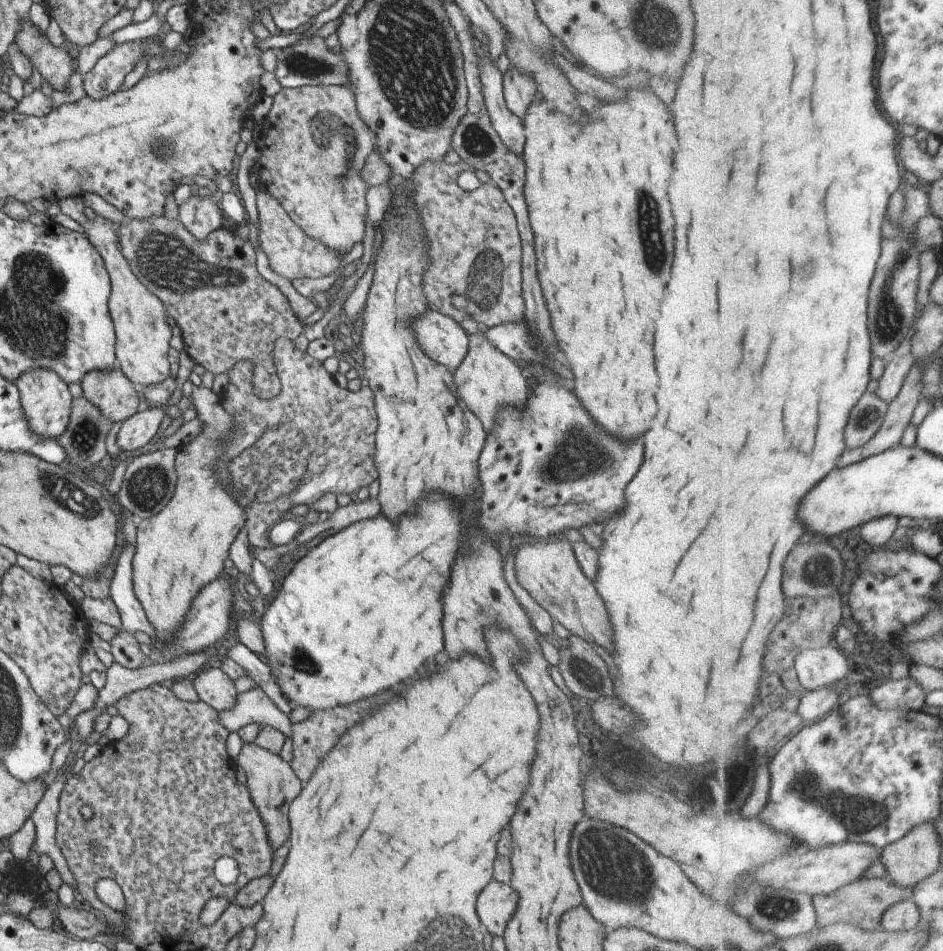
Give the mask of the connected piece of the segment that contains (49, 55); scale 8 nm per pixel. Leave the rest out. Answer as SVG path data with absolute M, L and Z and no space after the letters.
M23 19L12 43L53 91L65 90L75 62L63 48L49 42L38 24Z

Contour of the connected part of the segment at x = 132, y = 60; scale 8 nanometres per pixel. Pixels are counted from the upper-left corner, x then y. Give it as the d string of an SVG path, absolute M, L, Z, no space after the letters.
M135 40L128 43L122 43L115 45L112 49L109 49L106 53L98 52L98 57L95 64L88 70L83 77L82 87L91 100L98 101L102 98L108 97L111 93L119 91L119 86L123 84L123 78L127 76L127 73L133 68L133 65L141 58L147 56L147 54L153 54L158 49L157 44L142 43L142 40Z

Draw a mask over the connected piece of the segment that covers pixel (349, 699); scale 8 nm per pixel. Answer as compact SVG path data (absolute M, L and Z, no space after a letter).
M429 494L415 504L415 512L401 514L393 524L380 512L375 516L348 524L345 528L326 536L301 556L285 575L283 582L266 607L260 608L255 615L264 640L267 666L271 669L280 691L288 698L292 708L305 707L311 712L321 712L337 705L348 705L361 698L369 698L405 678L411 678L419 664L443 650L441 638L441 588L449 582L449 572L457 554L457 548L465 534L465 520L461 518L461 506L443 494Z

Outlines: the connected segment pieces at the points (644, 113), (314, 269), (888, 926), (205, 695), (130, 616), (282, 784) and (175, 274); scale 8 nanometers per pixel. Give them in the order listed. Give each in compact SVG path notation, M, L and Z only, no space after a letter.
M647 88L643 92L627 92L625 98L615 102L599 102L587 94L577 94L577 104L583 108L583 120L571 122L567 115L555 110L541 96L535 96L523 115L523 132L525 142L521 151L524 162L523 196L528 212L528 221L533 235L536 271L540 282L541 292L545 296L545 304L551 318L551 330L555 334L559 350L565 356L571 372L573 372L573 392L577 394L579 402L591 414L591 418L601 424L609 434L617 434L619 438L633 438L643 434L653 416L655 416L655 400L653 394L657 390L657 374L653 364L653 322L657 318L657 306L663 296L663 288L667 284L667 272L673 260L673 218L667 198L667 180L669 180L669 164L671 154L675 148L675 132L673 132L673 116L669 114L667 106Z
M267 191L256 192L256 210L258 226L258 244L267 257L269 268L284 276L287 280L293 278L323 278L335 272L343 258L343 253L336 253L326 247L320 240L307 236L289 218L283 207Z
M905 899L891 906L882 918L882 930L906 933L921 925L922 914L914 899Z
M203 668L192 676L191 682L200 700L213 710L226 711L235 706L233 681L221 669Z
M126 543L122 546L117 556L114 572L108 585L108 597L117 607L121 628L124 631L143 632L155 643L154 630L149 624L143 609L132 589L131 561L134 553L134 544Z
M254 742L250 745L242 743L239 756L233 760L235 766L241 766L246 778L246 787L264 827L266 842L271 852L279 848L285 840L288 840L288 806L299 794L301 788L300 780L294 775L294 771L288 763L281 760L279 755L268 750L259 748Z
M161 215L160 217L149 217L148 219L131 219L120 221L119 226L116 228L118 234L118 243L120 244L121 254L125 257L125 260L132 268L133 274L145 285L147 290L150 290L159 301L163 303L164 310L168 316L173 317L176 325L179 326L182 334L182 342L184 344L184 350L190 356L190 358L197 364L203 366L205 370L208 370L213 375L227 372L235 363L241 361L249 361L251 364L251 393L259 397L260 399L272 399L280 393L280 379L276 374L276 370L273 364L272 352L274 349L274 342L276 338L287 337L294 339L302 332L302 326L299 319L295 316L295 313L291 311L289 302L285 296L277 289L277 287L263 279L257 270L255 269L255 251L253 244L243 241L233 231L221 226L219 229L212 230L205 240L198 241L194 236L191 236L183 225L176 218L175 220L168 220Z

